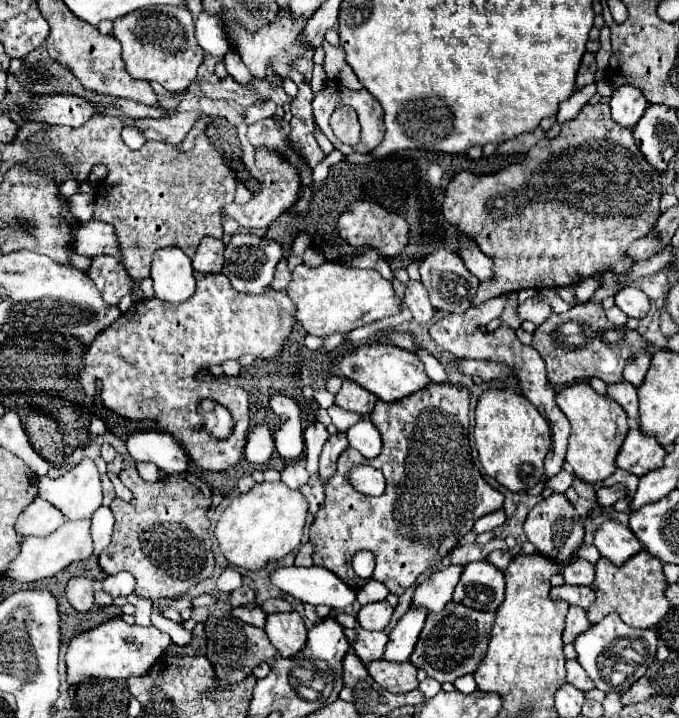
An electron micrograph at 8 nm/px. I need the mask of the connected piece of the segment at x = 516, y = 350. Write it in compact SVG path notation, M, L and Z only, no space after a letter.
M498 296L494 300L488 300L480 306L470 306L466 312L462 314L446 314L444 318L440 318L438 322L434 322L430 326L430 336L432 340L448 350L450 354L454 354L456 358L466 358L464 354L478 354L474 356L474 360L492 360L492 362L500 362L500 364L506 364L512 368L514 372L514 378L518 380L520 384L520 392L548 418L550 422L550 430L552 430L552 448L550 452L546 454L546 460L544 460L544 470L546 470L546 478L558 474L562 470L562 464L564 464L564 456L566 456L566 444L568 444L568 436L570 436L570 424L568 424L568 418L560 412L560 408L556 408L556 390L554 386L548 382L548 376L546 376L546 366L544 366L544 360L540 358L540 354L532 348L532 346L524 346L520 344L520 340L516 338L514 330L508 328L508 326L500 326L496 328L494 332L482 332L482 326L488 326L494 318L500 316L500 308L506 306L506 296Z

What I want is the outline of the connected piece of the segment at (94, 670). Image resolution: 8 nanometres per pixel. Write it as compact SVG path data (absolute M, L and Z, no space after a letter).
M122 618L106 620L104 624L86 630L70 640L66 652L68 684L78 684L88 678L128 680L130 676L142 676L164 654L168 644L170 636L156 630L154 626L136 626L136 624L130 626Z

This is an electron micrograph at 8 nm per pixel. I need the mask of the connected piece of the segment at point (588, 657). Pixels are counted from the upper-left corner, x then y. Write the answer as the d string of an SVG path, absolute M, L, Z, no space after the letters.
M616 612L608 614L604 620L600 620L598 624L592 624L586 632L578 634L576 640L574 640L574 646L576 646L576 652L578 652L578 662L581 666L584 666L584 670L588 672L588 676L596 682L598 688L602 690L610 690L614 688L612 684L608 684L608 680L604 680L600 676L600 670L598 670L598 662L596 658L620 636L628 636L628 638L644 638L644 636L650 636L648 630L638 630L638 628L632 628L628 624L624 624L620 620L620 616L616 616Z

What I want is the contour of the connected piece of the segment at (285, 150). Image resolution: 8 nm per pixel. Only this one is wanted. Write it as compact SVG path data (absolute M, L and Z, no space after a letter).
M266 118L266 120L260 120L252 126L248 126L248 140L254 148L264 146L264 148L276 152L278 156L284 156L298 170L304 184L310 184L312 182L312 170L304 164L304 160L286 142L288 132L290 132L290 128L288 128L286 120Z

